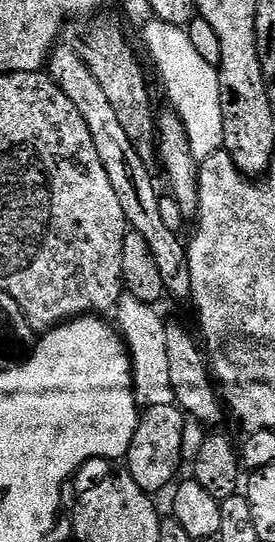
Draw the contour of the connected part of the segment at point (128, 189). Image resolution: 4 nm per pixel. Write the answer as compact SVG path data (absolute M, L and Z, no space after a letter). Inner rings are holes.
M64 42L52 49L48 57L46 71L53 82L78 106L78 114L86 118L86 126L90 126L90 136L94 138L94 146L98 146L98 158L102 158L102 167L110 177L110 186L114 186L114 194L118 194L118 202L122 212L126 214L129 227L146 239L153 257L157 259L158 271L161 272L165 293L174 299L187 303L192 297L190 286L190 268L187 247L179 236L170 228L160 206L160 196L156 193L156 184L152 181L149 161L143 160L122 130L122 122L118 122L118 114L114 114L114 106L106 99L102 86L90 74L90 66L78 58L71 43Z

